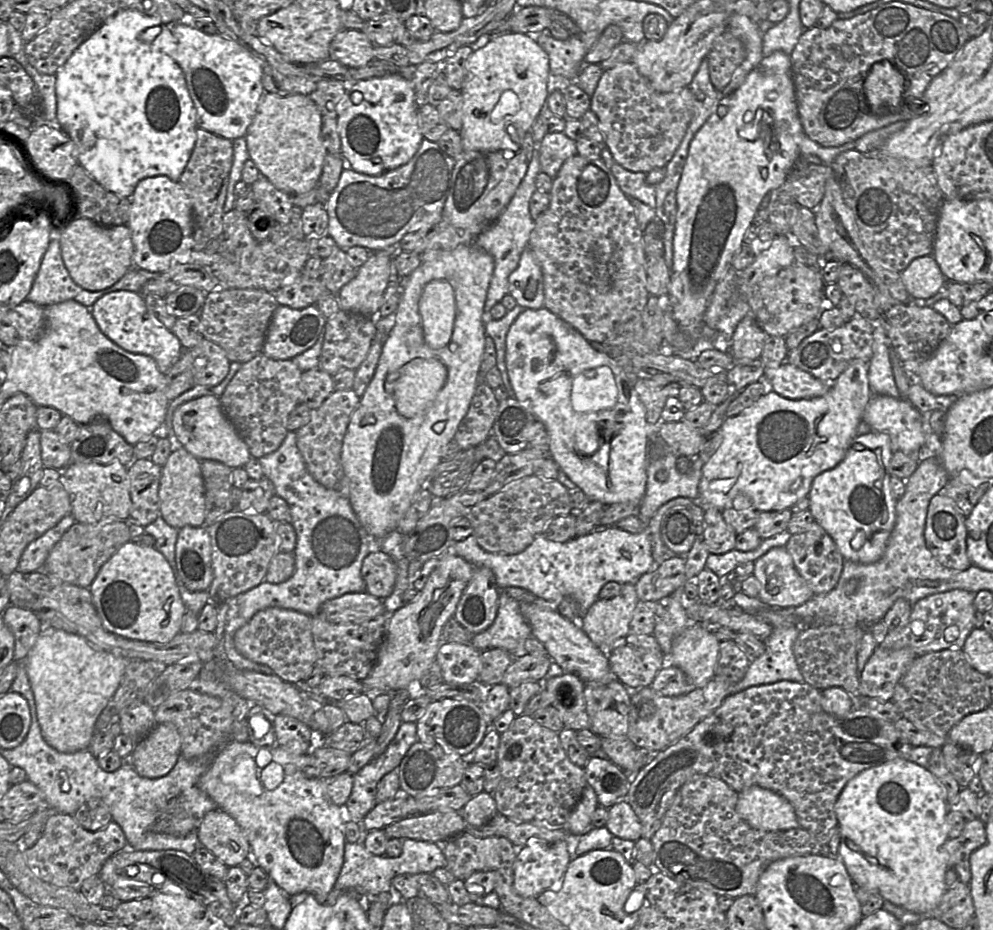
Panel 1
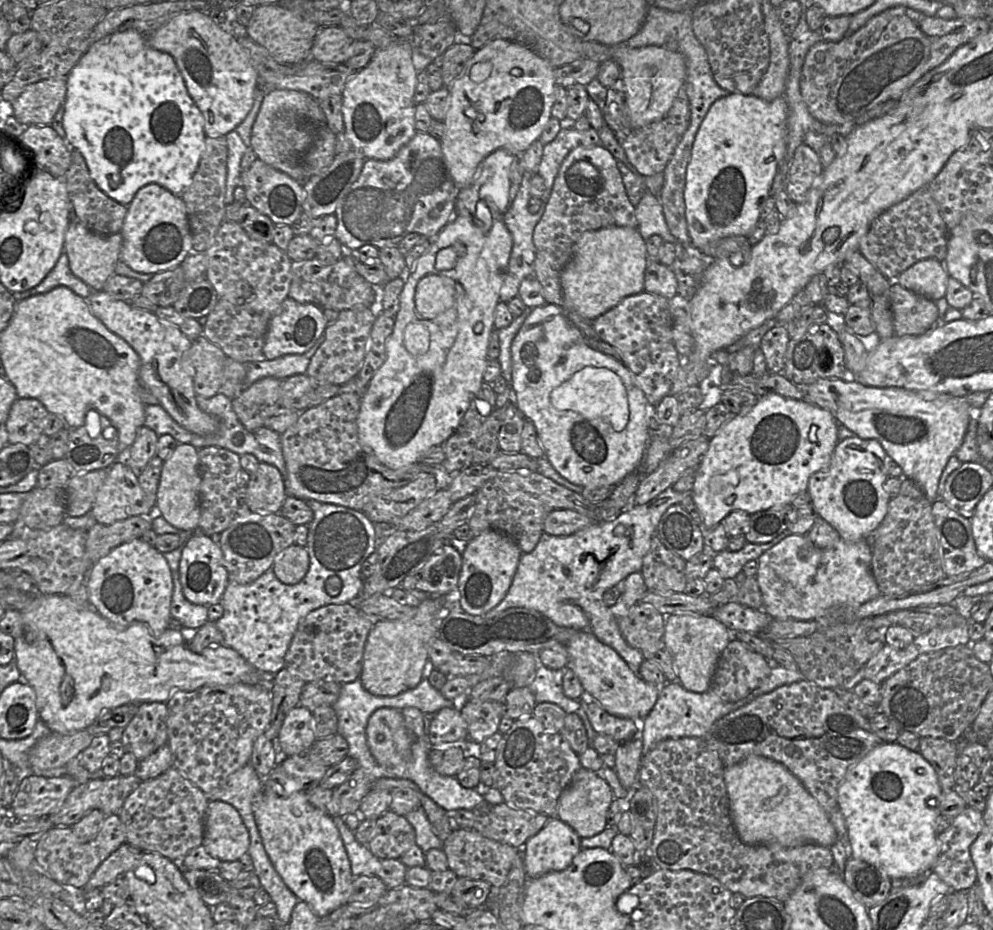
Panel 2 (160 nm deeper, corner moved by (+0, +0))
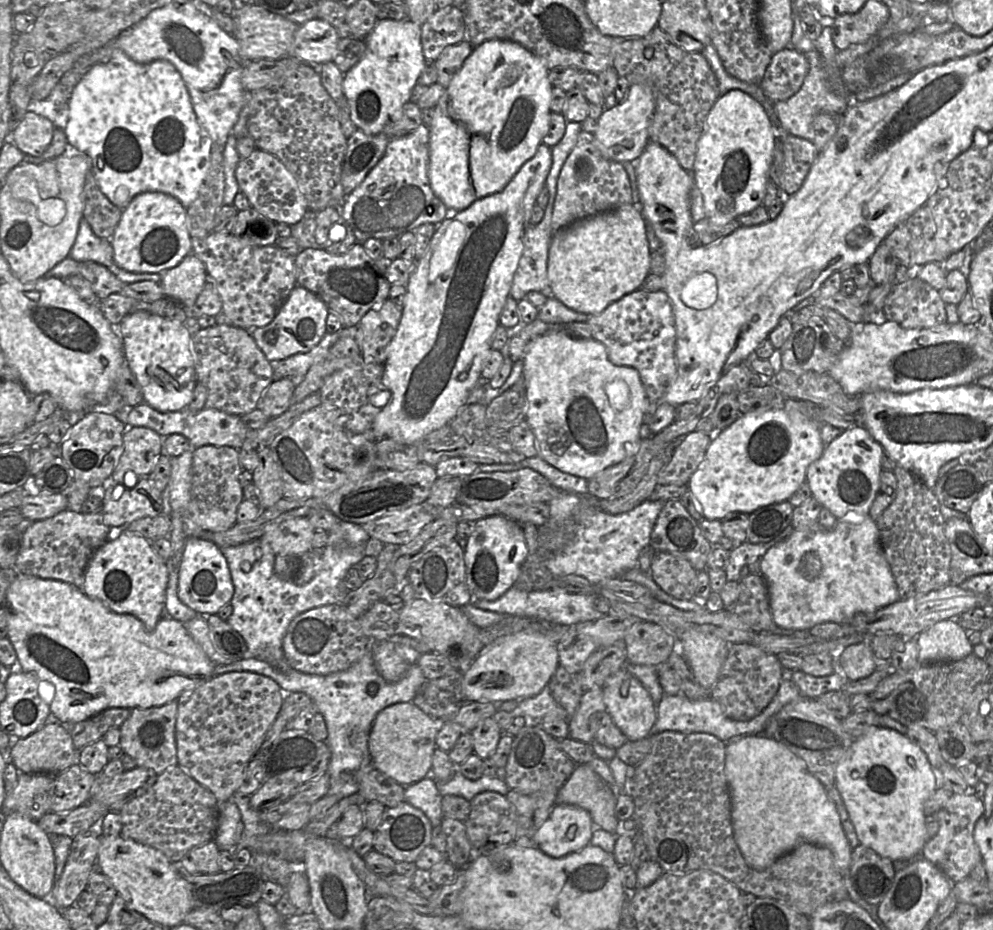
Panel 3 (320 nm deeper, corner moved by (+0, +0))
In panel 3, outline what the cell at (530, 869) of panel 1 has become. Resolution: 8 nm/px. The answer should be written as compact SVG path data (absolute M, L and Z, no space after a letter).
M556 804L551 810L549 818L536 832L534 844L546 855L561 858L589 845L593 831L594 824L588 811L576 805Z

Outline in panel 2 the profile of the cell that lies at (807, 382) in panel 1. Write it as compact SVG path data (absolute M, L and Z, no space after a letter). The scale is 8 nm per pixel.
M854 375L843 379L820 379L798 386L805 400L828 410L858 437L877 440L888 456L913 480L930 502L937 496L940 476L949 460L961 446L971 417L972 407L965 397L910 391L896 387L871 387L855 381Z

